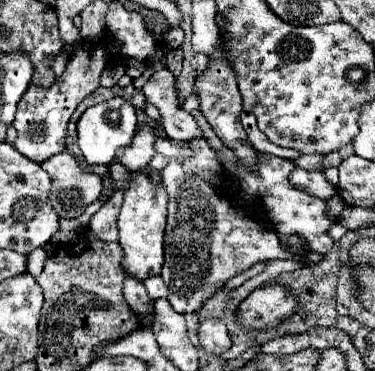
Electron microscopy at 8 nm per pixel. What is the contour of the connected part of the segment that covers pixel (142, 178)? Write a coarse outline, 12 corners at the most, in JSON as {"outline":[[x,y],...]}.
{"outline":[[147,172],[123,190],[121,266],[145,280],[163,266],[167,190]]}

